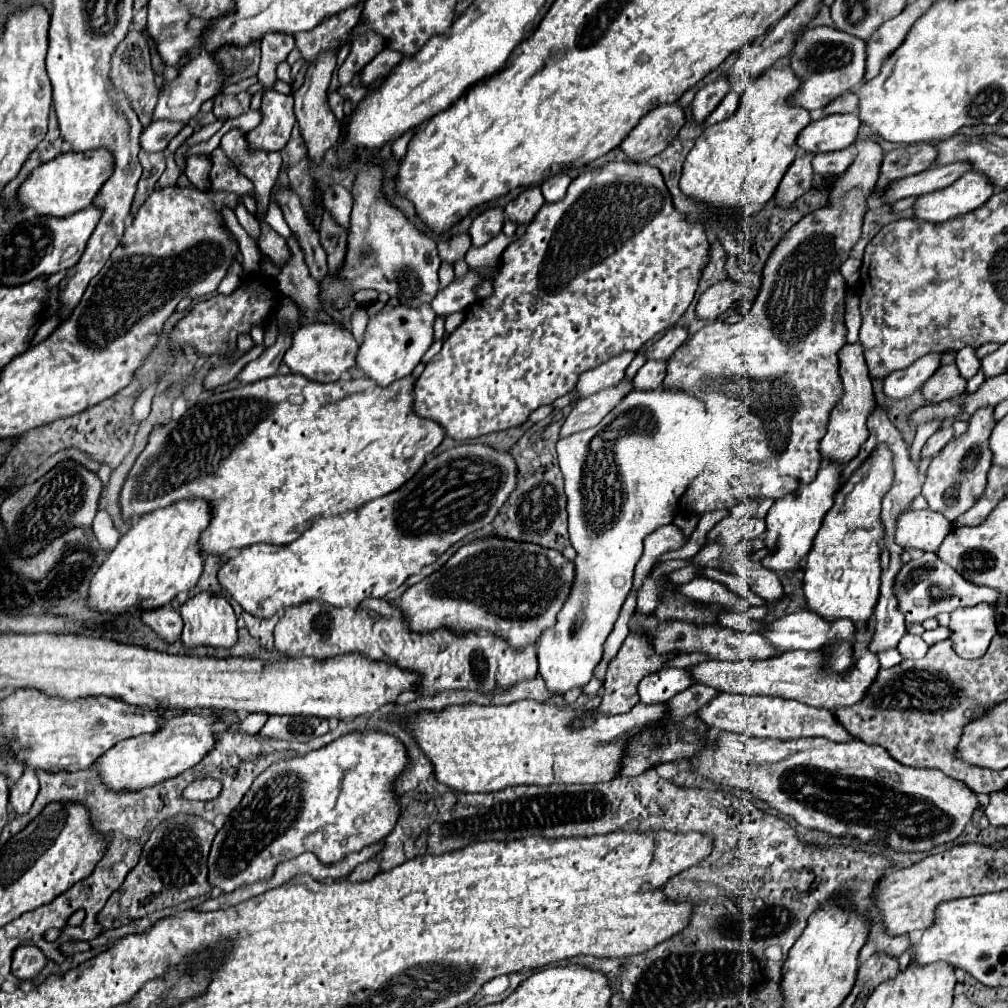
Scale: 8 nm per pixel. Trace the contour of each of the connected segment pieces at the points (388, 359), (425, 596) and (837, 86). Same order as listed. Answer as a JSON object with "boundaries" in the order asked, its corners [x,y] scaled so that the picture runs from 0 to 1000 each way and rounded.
{"boundaries":[[[[383,302],[377,310],[373,310],[361,329],[361,337],[353,351],[353,361],[359,365],[363,375],[369,375],[377,383],[385,383],[413,365],[423,347],[431,339],[431,317],[429,304],[387,304]]],[[[486,532],[458,542],[435,567],[407,581],[397,595],[397,603],[403,609],[409,625],[425,627],[437,621],[444,621],[452,627],[466,627],[480,623],[500,633],[506,641],[520,643],[524,639],[530,639],[542,623],[552,619],[552,609],[558,605],[558,599],[565,589],[567,575],[569,560],[562,556],[554,546]]],[[[819,26],[802,28],[790,42],[788,52],[784,56],[786,69],[790,71],[792,77],[796,77],[796,87],[788,97],[790,105],[796,105],[800,109],[817,107],[833,93],[851,87],[857,77],[857,65],[859,65],[857,48],[859,48],[857,40],[833,32],[829,28],[819,28]]]]}

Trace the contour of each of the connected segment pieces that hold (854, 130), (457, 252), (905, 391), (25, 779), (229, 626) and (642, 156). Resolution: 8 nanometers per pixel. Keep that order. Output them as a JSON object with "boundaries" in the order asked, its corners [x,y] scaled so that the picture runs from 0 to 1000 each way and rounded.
{"boundaries":[[[[823,113],[804,121],[792,133],[792,145],[806,153],[837,149],[851,137],[851,113]]],[[[454,232],[454,234],[448,234],[446,238],[435,240],[435,252],[437,252],[437,256],[438,256],[440,260],[450,262],[452,258],[460,256],[460,252],[464,250],[466,244],[468,244],[466,234],[464,234],[464,232]]],[[[927,349],[921,353],[915,353],[905,363],[897,367],[889,367],[887,371],[881,371],[877,377],[877,391],[883,395],[901,395],[905,393],[933,363],[935,351]]],[[[24,762],[24,768],[12,778],[10,798],[16,808],[26,808],[38,788],[38,772],[32,762]]],[[[198,587],[179,601],[179,611],[183,615],[181,635],[185,641],[208,639],[228,643],[236,635],[234,609],[220,591]]],[[[675,101],[653,105],[635,119],[635,123],[615,143],[615,147],[625,159],[643,159],[655,153],[673,135],[679,123],[681,113]]]]}

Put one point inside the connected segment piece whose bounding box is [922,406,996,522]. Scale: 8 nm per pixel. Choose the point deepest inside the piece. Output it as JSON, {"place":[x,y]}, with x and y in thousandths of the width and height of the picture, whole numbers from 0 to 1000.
{"place":[948,474]}

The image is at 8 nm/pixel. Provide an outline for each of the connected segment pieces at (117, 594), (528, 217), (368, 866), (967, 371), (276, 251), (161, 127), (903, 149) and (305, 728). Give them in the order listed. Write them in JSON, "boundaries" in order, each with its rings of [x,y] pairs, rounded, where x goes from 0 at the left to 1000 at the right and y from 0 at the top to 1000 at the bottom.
{"boundaries":[[[[179,496],[171,502],[165,502],[163,506],[153,506],[151,510],[143,510],[117,538],[117,542],[105,552],[103,560],[97,563],[89,577],[89,591],[87,597],[91,605],[97,607],[111,607],[121,609],[129,603],[141,605],[141,603],[161,603],[171,597],[171,593],[181,585],[190,585],[200,569],[200,550],[198,550],[198,530],[206,524],[210,514],[210,502],[208,498],[200,496]]],[[[528,185],[528,187],[518,188],[514,196],[504,200],[500,208],[502,208],[504,218],[508,218],[510,222],[524,222],[528,220],[528,216],[532,214],[538,202],[540,202],[540,194],[536,190],[536,185]]],[[[365,853],[361,857],[355,857],[351,861],[351,865],[345,869],[345,873],[349,875],[357,875],[357,873],[367,873],[369,869],[373,869],[377,865],[377,859],[373,859],[373,853]]],[[[956,343],[948,349],[948,363],[954,371],[954,375],[962,377],[972,367],[972,355],[968,353],[968,347],[964,343]]],[[[260,220],[260,230],[258,230],[258,236],[254,240],[256,240],[256,246],[260,248],[260,252],[268,254],[276,266],[280,266],[284,262],[284,258],[288,256],[284,236],[276,234],[264,220]]],[[[151,121],[139,135],[139,145],[145,151],[161,151],[165,149],[167,141],[183,127],[181,121]]],[[[923,141],[893,145],[877,155],[873,177],[877,181],[885,181],[885,179],[893,179],[897,175],[905,175],[915,169],[921,169],[929,161],[929,153],[931,153],[929,143],[923,143]]],[[[268,710],[262,722],[258,724],[260,730],[294,734],[294,736],[306,736],[323,726],[325,726],[325,714],[312,710]]]]}

